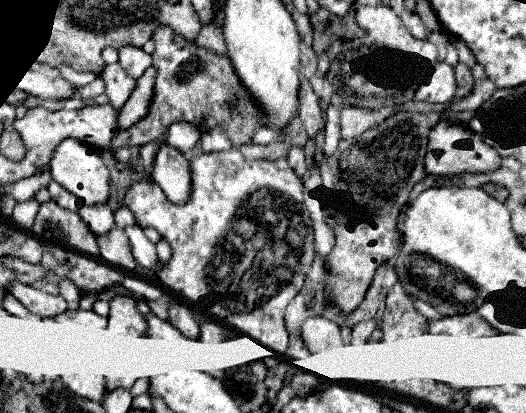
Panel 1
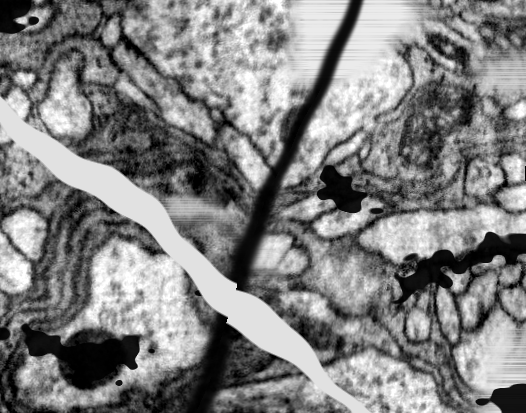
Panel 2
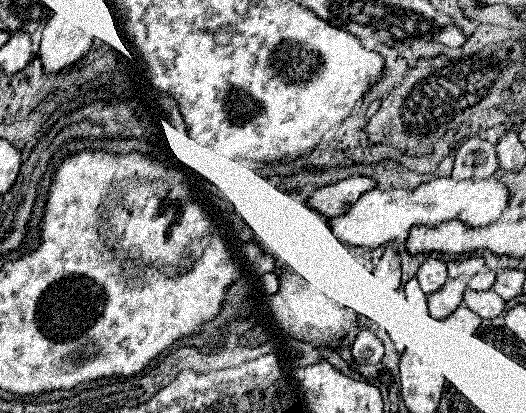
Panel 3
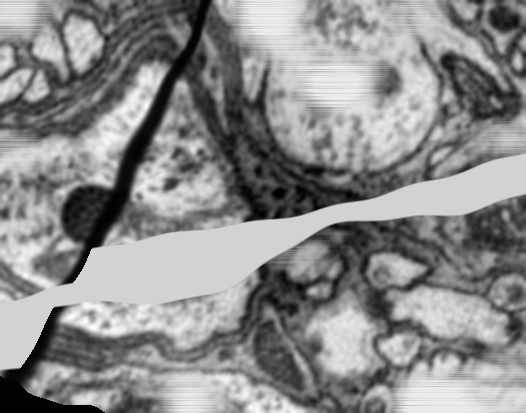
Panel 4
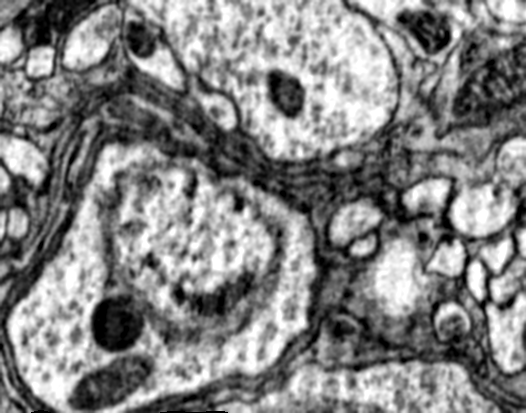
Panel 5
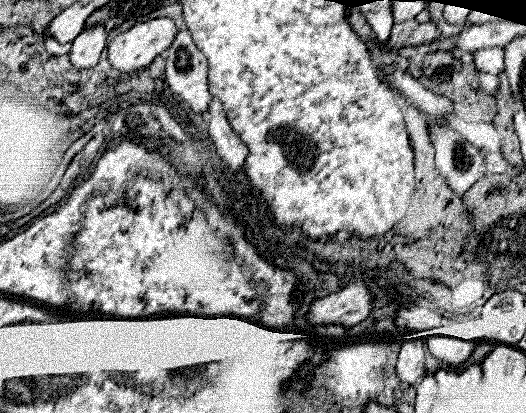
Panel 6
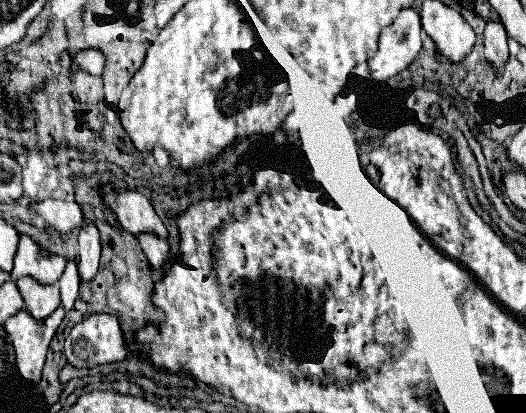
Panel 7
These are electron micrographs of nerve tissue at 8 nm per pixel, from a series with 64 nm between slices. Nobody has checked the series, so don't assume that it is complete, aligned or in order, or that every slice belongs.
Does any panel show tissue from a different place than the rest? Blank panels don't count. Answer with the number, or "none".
1

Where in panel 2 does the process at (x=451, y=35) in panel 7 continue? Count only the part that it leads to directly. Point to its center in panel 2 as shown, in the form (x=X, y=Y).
(x=67, y=114)

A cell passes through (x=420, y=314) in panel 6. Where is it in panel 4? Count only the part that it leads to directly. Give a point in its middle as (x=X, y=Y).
(x=399, y=270)

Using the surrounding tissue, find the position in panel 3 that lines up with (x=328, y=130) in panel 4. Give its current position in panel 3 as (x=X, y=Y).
(x=255, y=121)

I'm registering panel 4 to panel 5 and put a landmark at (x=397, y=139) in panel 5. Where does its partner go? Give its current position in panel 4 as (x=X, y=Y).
(x=401, y=177)

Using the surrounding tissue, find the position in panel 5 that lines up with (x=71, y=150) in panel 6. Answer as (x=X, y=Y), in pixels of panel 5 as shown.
(x=59, y=148)

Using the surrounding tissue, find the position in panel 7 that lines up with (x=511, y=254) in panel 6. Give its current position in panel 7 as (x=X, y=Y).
(x=8, y=126)

